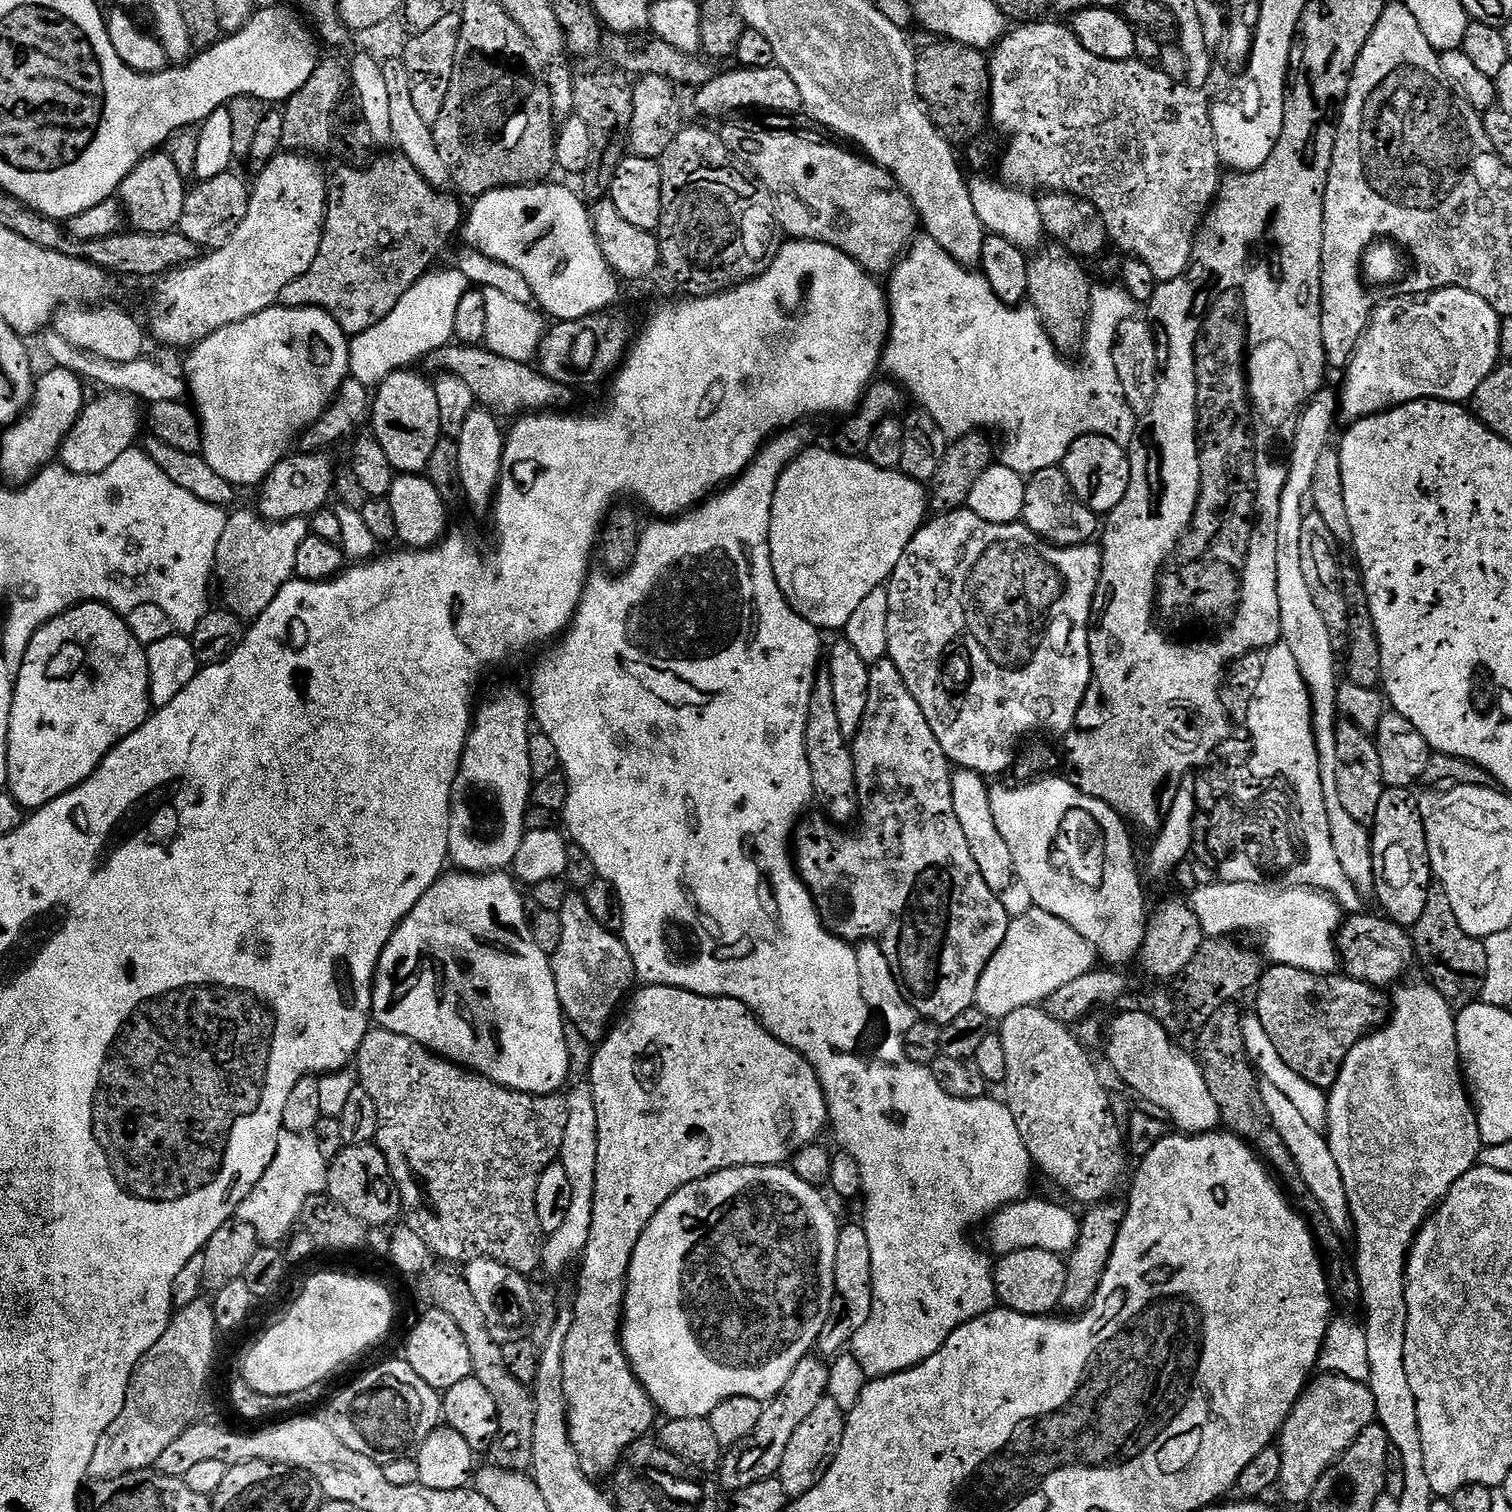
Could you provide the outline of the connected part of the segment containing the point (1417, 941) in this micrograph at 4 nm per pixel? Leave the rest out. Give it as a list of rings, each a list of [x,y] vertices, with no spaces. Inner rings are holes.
[[[1434,882],[1430,886],[1422,918],[1412,925],[1410,935],[1415,959],[1428,975],[1425,977],[1453,1009],[1465,1008],[1479,997],[1488,973],[1484,940],[1466,934],[1466,930],[1458,926],[1458,918],[1454,918],[1454,910],[1450,910],[1450,898],[1446,898],[1446,890],[1442,890],[1440,884]]]

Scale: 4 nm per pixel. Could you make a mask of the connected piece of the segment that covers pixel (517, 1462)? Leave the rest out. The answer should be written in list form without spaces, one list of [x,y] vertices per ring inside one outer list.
[[[429,1270],[415,1284],[425,1309],[437,1308],[442,1310],[442,1314],[450,1314],[450,1318],[454,1318],[458,1330],[462,1330],[462,1338],[466,1338],[466,1347],[470,1350],[472,1375],[478,1382],[482,1382],[482,1386],[486,1386],[486,1391],[494,1397],[494,1406],[498,1406],[498,1434],[486,1453],[487,1463],[494,1468],[527,1473],[534,1458],[535,1395],[530,1391],[529,1385],[514,1378],[506,1368],[501,1345],[490,1338],[490,1326],[486,1326],[486,1317],[478,1302],[474,1302],[474,1294],[470,1294],[470,1286],[459,1271]]]

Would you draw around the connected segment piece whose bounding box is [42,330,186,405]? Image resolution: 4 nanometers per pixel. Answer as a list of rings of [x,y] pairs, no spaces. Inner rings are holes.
[[[55,330],[45,331],[42,338],[44,338],[44,352],[52,359],[51,363],[55,367],[66,368],[85,381],[91,382],[93,380],[94,383],[101,384],[101,389],[129,392],[138,400],[147,402],[149,405],[185,399],[185,377],[179,371],[178,373],[171,372],[164,364],[155,364],[154,361],[148,360],[149,358],[131,360],[125,364],[110,362],[106,358],[98,358],[86,350],[78,350],[78,346],[72,346],[70,342],[66,342],[66,338],[59,336]]]

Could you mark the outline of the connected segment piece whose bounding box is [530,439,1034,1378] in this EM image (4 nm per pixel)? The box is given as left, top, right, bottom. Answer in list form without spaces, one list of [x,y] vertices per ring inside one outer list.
[[[775,440],[771,441],[770,446],[760,449],[743,474],[723,490],[709,496],[703,504],[675,518],[652,522],[656,524],[649,528],[647,525],[640,533],[637,556],[627,571],[613,576],[589,575],[568,631],[559,637],[555,645],[557,648],[546,653],[532,672],[530,707],[535,727],[544,732],[558,749],[560,766],[568,780],[568,797],[562,809],[563,827],[571,843],[586,850],[586,858],[594,862],[597,877],[615,886],[622,902],[622,939],[626,950],[630,950],[637,981],[644,986],[657,984],[685,988],[688,992],[703,996],[734,998],[760,1019],[760,1024],[771,1036],[798,1050],[808,1059],[810,1066],[814,1066],[828,1102],[830,1132],[832,1128],[840,1143],[839,1147],[848,1152],[850,1158],[858,1162],[858,1170],[862,1170],[862,1223],[866,1238],[870,1238],[872,1309],[870,1318],[866,1318],[866,1326],[854,1334],[850,1353],[858,1358],[858,1366],[862,1366],[868,1377],[879,1378],[918,1366],[930,1358],[930,1354],[937,1352],[946,1338],[958,1330],[958,1326],[997,1307],[993,1257],[987,1251],[979,1252],[967,1240],[968,1231],[980,1219],[983,1221],[1004,1204],[1027,1197],[1034,1165],[1026,1150],[1026,1142],[1022,1142],[1022,1134],[1018,1134],[1018,1122],[1014,1122],[1014,1114],[1010,1114],[1003,1099],[954,1098],[946,1094],[942,1086],[938,1086],[931,1067],[910,1062],[901,1037],[887,1034],[872,1037],[868,1033],[868,1023],[871,1025],[874,1017],[868,1011],[866,998],[862,998],[862,978],[858,974],[856,948],[849,941],[837,938],[821,924],[820,912],[790,855],[790,841],[802,817],[809,811],[808,803],[814,800],[804,735],[810,694],[818,671],[816,663],[822,660],[822,632],[789,606],[788,599],[774,578],[770,562],[768,539],[774,490],[784,468],[798,455],[797,448],[782,440]]]

